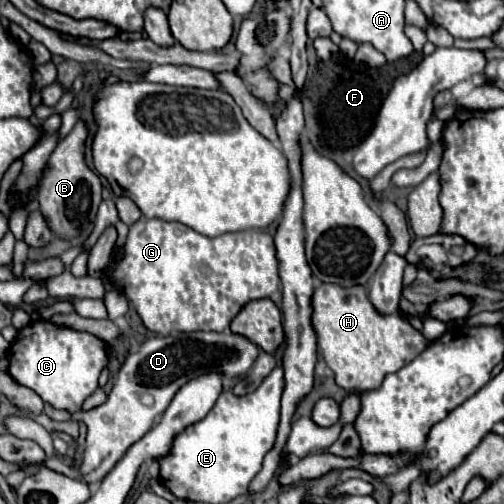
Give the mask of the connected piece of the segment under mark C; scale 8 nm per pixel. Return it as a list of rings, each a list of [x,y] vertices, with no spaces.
[[[35,320],[21,328],[7,358],[9,374],[19,384],[35,390],[43,402],[51,402],[55,408],[69,412],[81,408],[83,400],[97,388],[101,368],[107,366],[107,350],[103,340],[65,326],[55,326],[49,320]]]

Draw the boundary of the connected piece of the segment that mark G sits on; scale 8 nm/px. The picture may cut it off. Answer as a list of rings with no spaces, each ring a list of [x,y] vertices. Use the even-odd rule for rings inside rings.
[[[153,218],[147,222],[139,220],[129,226],[129,236],[125,242],[125,258],[121,262],[111,264],[107,276],[111,284],[119,286],[125,292],[125,296],[135,306],[139,318],[143,320],[143,324],[159,336],[169,336],[171,332],[197,332],[197,330],[223,332],[249,300],[269,298],[281,286],[279,262],[275,256],[271,234],[249,228],[209,238],[181,222],[167,222],[161,218]],[[205,266],[209,268],[207,274],[203,272]]]

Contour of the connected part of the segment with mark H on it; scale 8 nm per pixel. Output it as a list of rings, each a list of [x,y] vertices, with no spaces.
[[[325,282],[315,288],[311,306],[311,324],[317,334],[317,346],[323,352],[327,366],[335,372],[335,382],[345,390],[363,392],[377,388],[385,374],[397,372],[427,346],[423,334],[401,316],[377,312],[365,286],[343,288]]]

